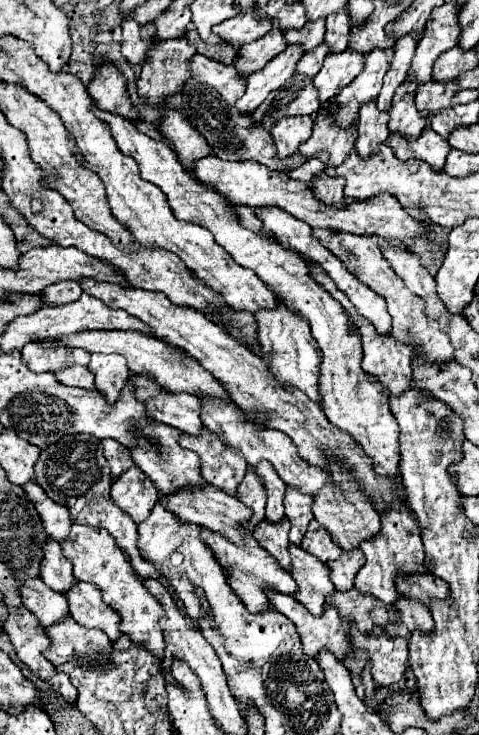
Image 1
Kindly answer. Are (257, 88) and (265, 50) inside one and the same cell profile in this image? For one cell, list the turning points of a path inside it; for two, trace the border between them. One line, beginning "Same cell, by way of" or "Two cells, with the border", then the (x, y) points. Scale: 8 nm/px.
Two cells, with the border (247, 77), (252, 72), (262, 70), (274, 56), (286, 50), (289, 45)

